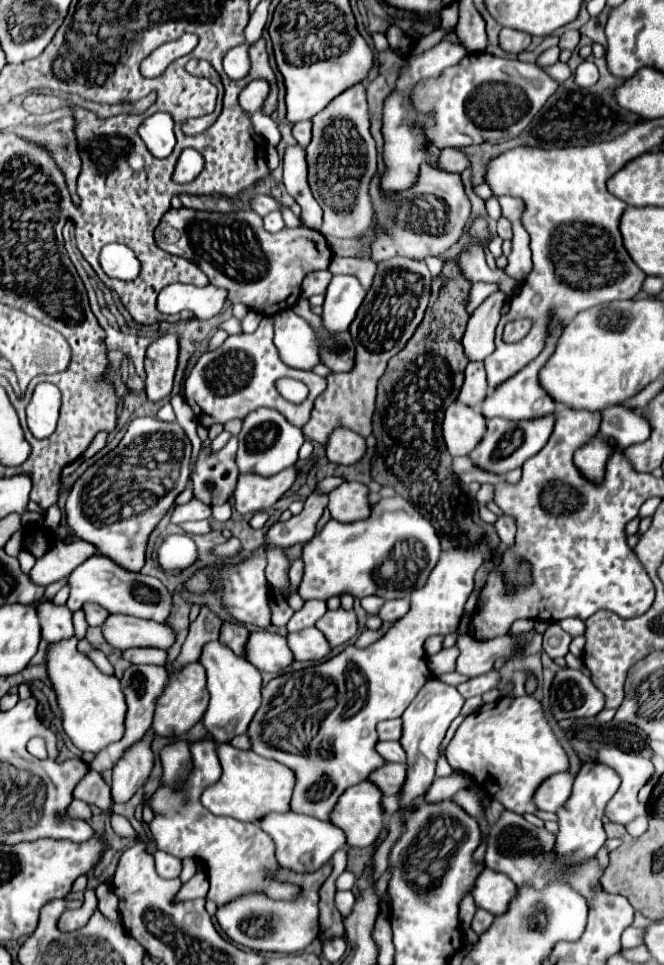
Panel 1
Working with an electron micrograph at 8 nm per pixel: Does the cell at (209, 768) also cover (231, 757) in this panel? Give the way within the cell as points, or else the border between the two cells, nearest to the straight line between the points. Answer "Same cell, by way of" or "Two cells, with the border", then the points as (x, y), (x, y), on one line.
Two cells, with the border (216, 743), (217, 758), (220, 760), (222, 772), (219, 781), (212, 783), (211, 786), (208, 785), (200, 795), (199, 800), (211, 814), (233, 818)

